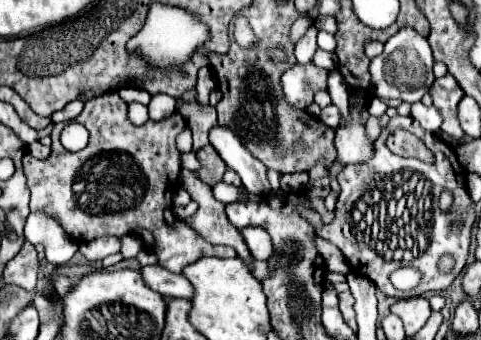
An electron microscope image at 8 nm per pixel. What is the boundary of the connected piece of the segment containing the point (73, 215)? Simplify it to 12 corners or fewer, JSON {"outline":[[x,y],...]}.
{"outline":[[85,102],[81,152],[23,156],[31,210],[75,242],[133,234],[175,274],[233,258],[171,198],[185,120]]}

